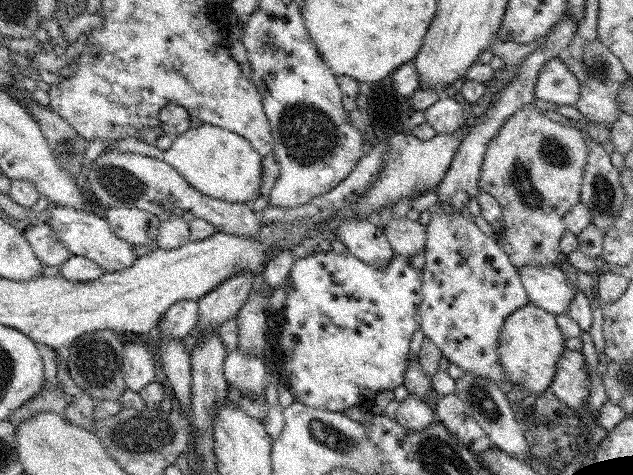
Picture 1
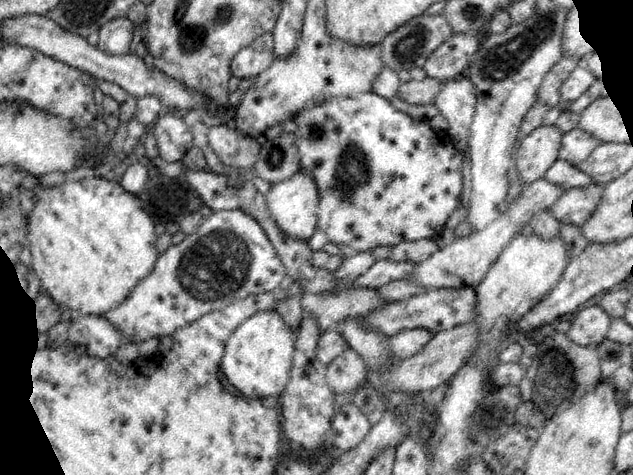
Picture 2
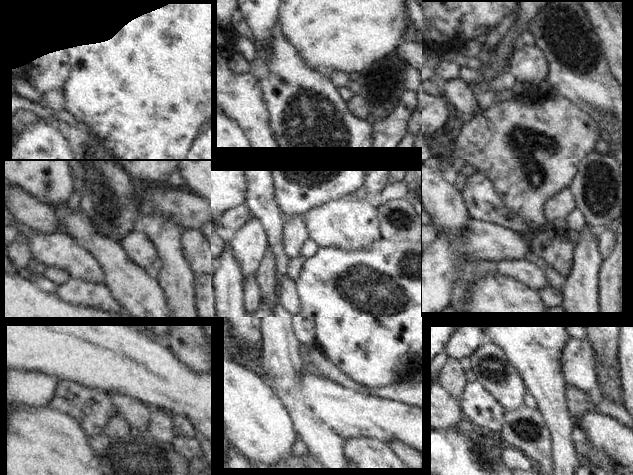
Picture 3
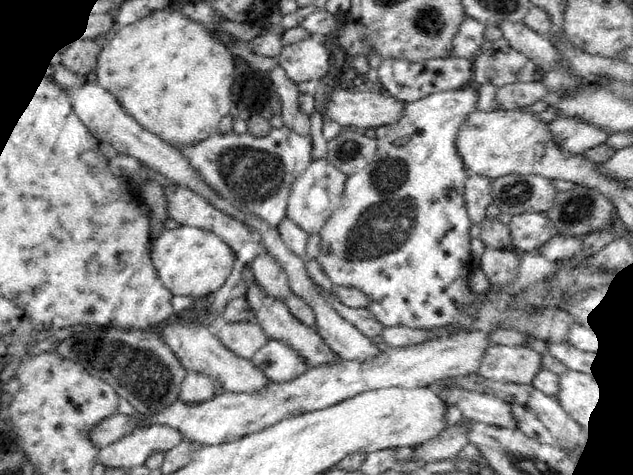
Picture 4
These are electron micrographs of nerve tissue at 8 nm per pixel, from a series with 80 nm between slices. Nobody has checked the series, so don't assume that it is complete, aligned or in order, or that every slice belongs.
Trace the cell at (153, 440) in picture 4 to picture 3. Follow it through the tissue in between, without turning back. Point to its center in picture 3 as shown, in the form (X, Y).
(55, 248)

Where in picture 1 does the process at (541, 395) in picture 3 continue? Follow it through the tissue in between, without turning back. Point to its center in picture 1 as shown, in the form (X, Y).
(529, 342)

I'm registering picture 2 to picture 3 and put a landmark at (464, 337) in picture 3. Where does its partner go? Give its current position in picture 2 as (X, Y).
(378, 82)

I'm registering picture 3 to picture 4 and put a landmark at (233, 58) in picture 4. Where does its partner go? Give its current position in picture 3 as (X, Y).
(395, 44)

